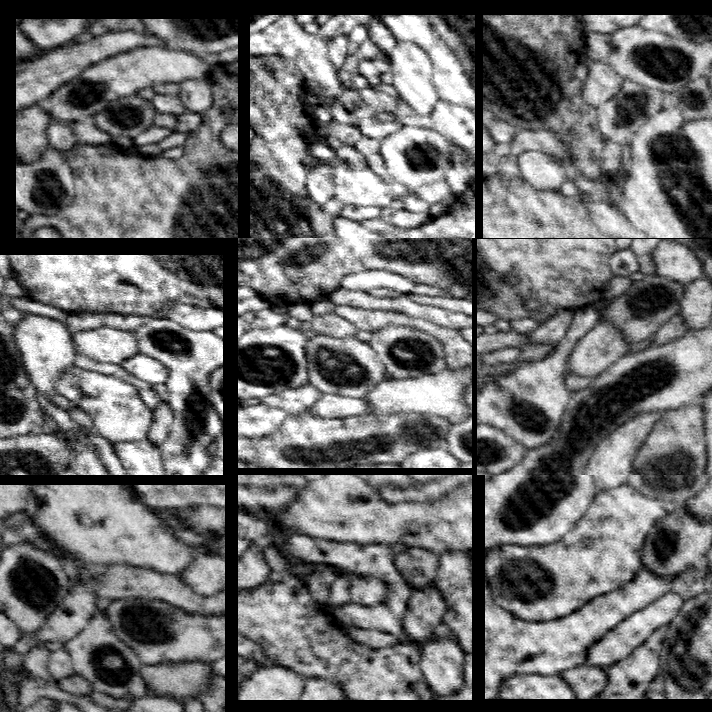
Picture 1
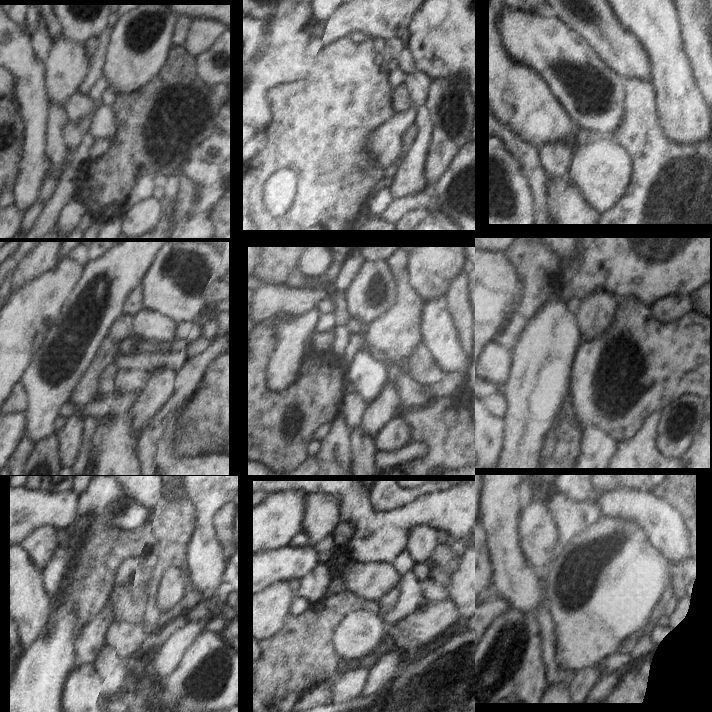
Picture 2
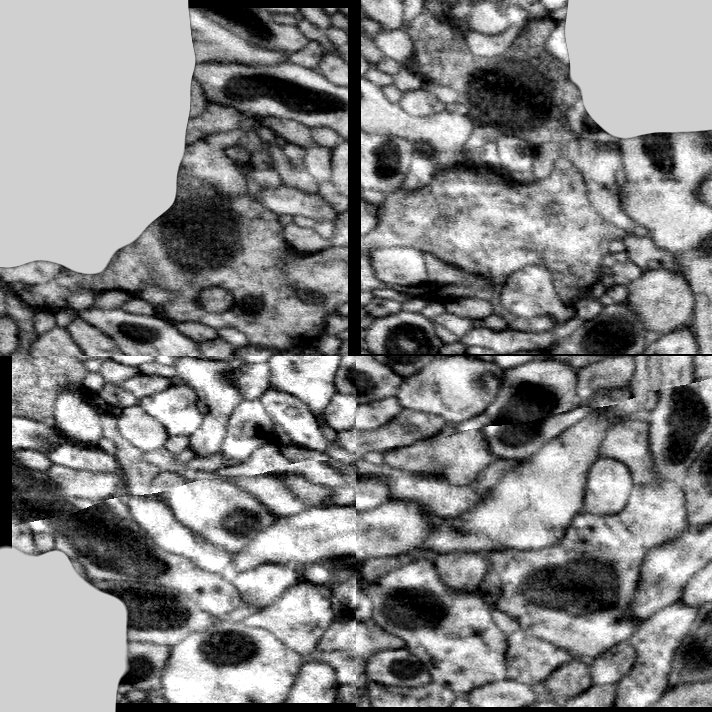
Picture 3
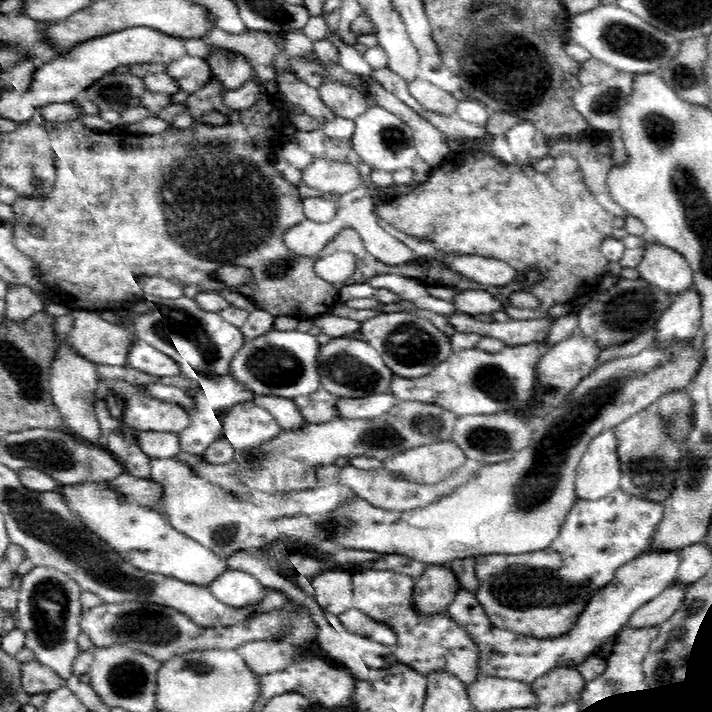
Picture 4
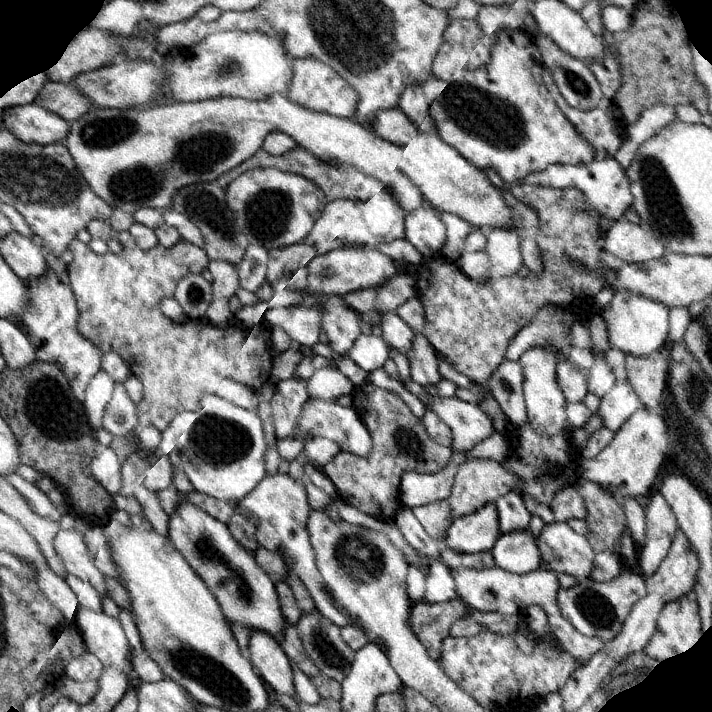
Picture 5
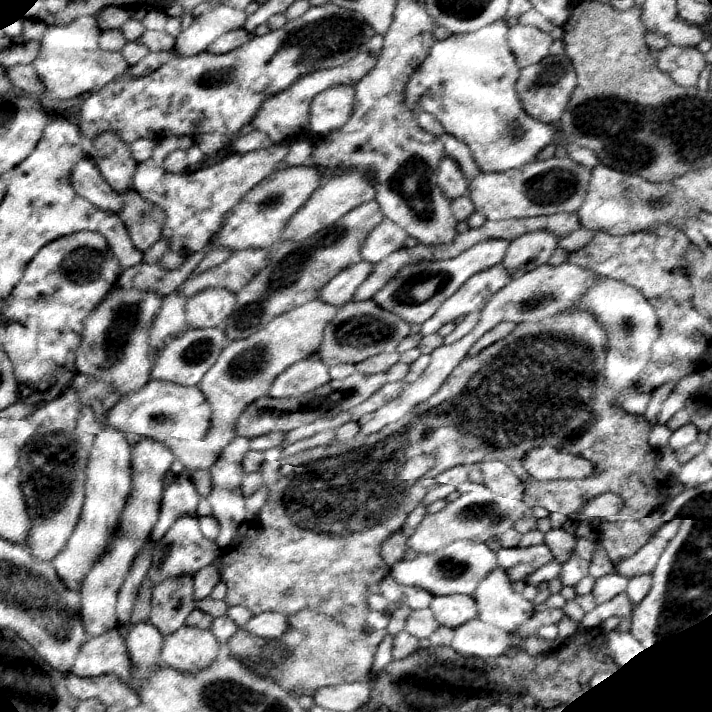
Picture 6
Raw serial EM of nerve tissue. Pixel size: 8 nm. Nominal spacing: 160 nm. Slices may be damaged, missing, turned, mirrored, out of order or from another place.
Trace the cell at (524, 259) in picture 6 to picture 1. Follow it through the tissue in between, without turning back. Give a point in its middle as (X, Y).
(105, 345)

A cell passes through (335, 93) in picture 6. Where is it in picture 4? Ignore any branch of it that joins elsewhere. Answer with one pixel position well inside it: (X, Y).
(235, 589)

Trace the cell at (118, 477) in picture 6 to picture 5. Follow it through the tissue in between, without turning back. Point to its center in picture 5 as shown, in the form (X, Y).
(316, 85)

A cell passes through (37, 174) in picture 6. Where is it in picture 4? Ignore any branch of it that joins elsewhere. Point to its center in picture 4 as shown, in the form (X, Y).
(502, 654)

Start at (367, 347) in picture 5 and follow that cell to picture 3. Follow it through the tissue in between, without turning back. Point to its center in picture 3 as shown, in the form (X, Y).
(308, 370)

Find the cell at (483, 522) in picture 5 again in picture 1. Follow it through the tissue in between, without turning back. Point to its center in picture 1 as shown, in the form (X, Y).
(192, 356)

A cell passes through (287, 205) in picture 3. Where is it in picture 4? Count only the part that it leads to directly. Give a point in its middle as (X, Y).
(327, 176)

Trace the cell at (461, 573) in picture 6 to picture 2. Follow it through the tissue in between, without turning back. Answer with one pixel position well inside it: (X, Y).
(182, 279)

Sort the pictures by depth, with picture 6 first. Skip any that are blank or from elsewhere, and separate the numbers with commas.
6, 1, 4, 3, 2, 5

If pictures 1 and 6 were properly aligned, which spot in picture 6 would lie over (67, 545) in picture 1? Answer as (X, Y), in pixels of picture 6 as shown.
(448, 42)

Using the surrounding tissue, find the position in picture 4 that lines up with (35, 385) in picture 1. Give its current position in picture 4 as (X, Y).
(56, 377)

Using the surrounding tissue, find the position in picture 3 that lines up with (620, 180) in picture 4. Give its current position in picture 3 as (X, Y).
(618, 190)

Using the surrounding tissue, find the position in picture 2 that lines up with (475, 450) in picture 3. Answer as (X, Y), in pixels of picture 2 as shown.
(493, 274)

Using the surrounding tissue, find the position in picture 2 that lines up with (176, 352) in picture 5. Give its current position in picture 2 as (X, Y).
(310, 169)

